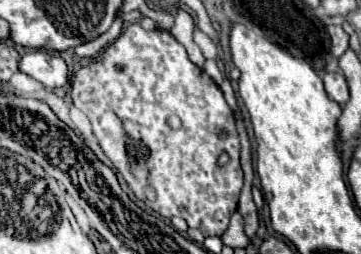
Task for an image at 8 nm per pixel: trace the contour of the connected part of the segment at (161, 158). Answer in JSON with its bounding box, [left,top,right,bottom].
[71,23,243,237]

